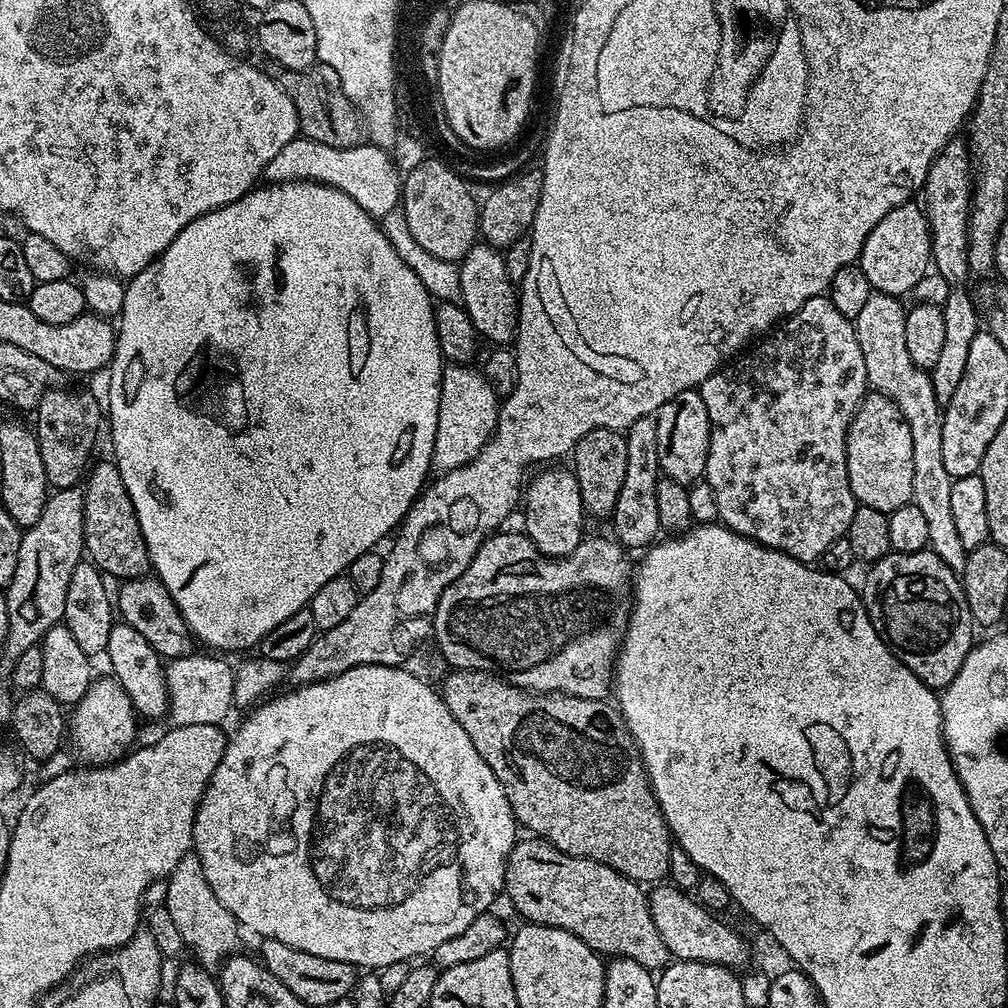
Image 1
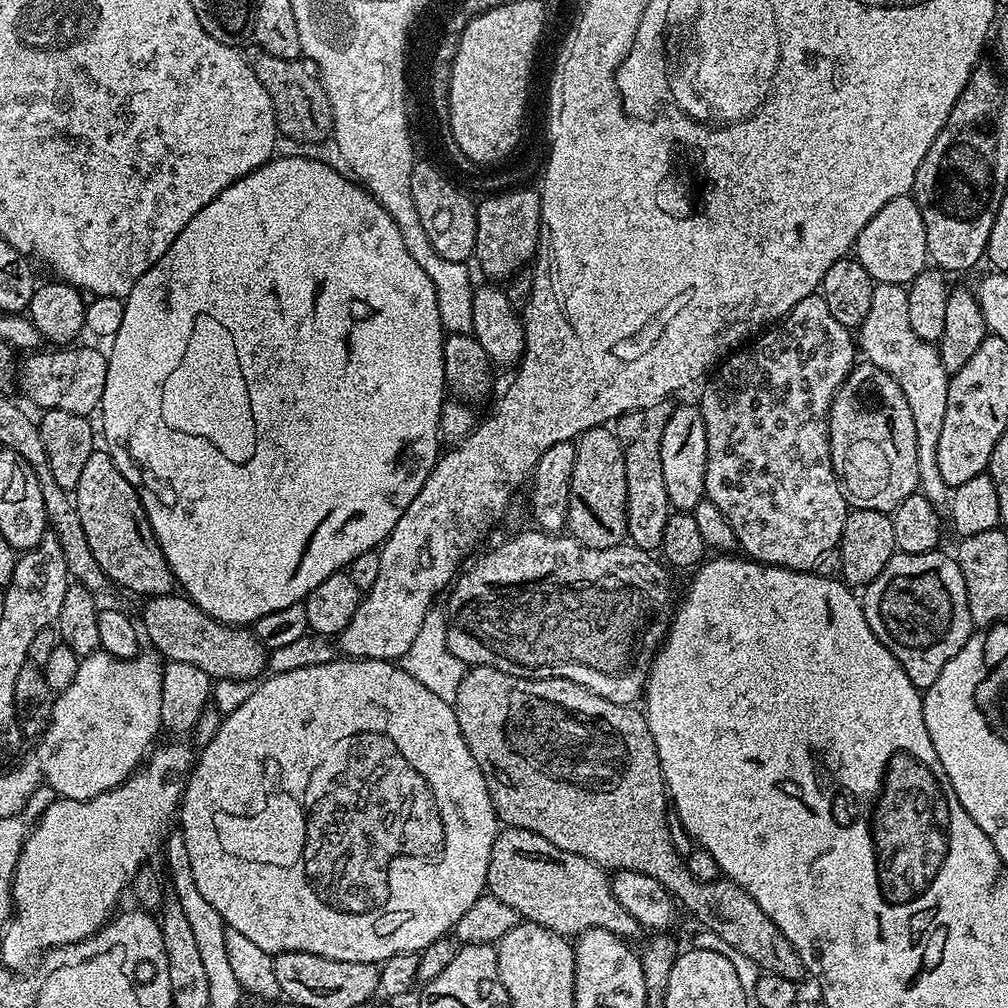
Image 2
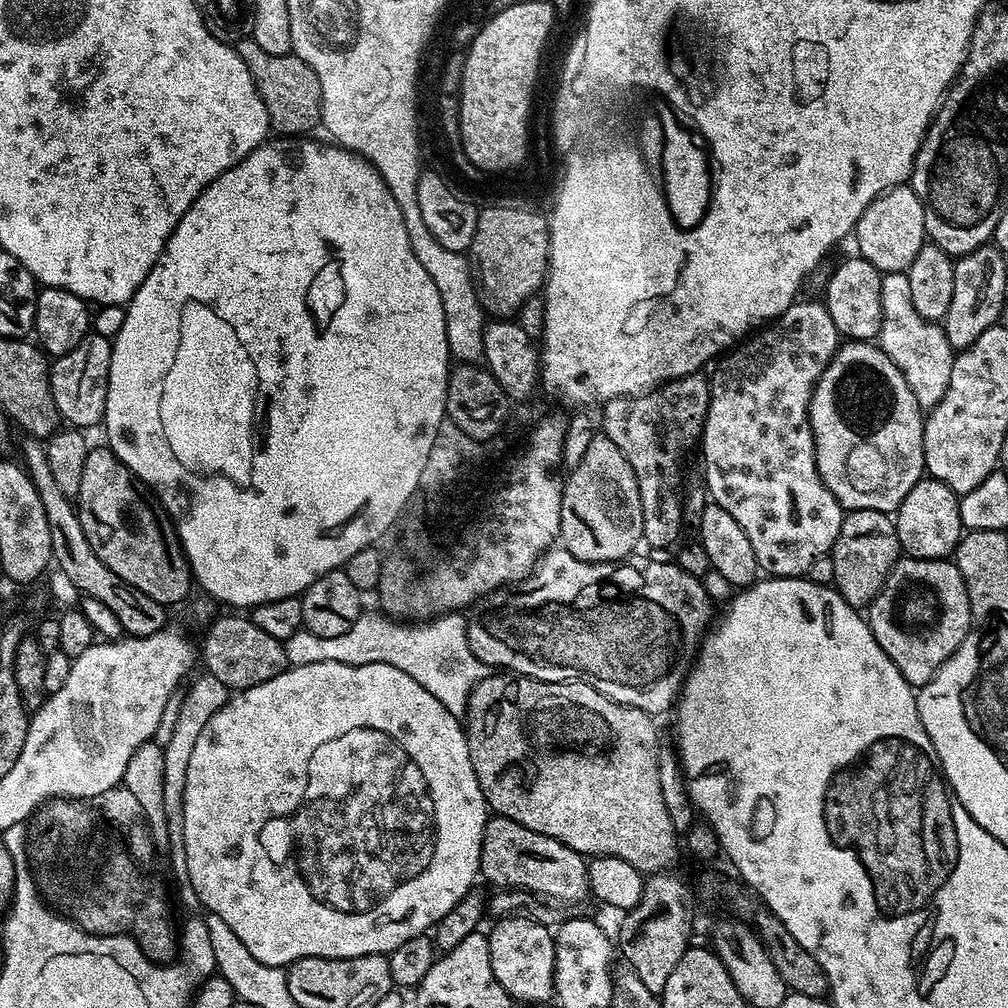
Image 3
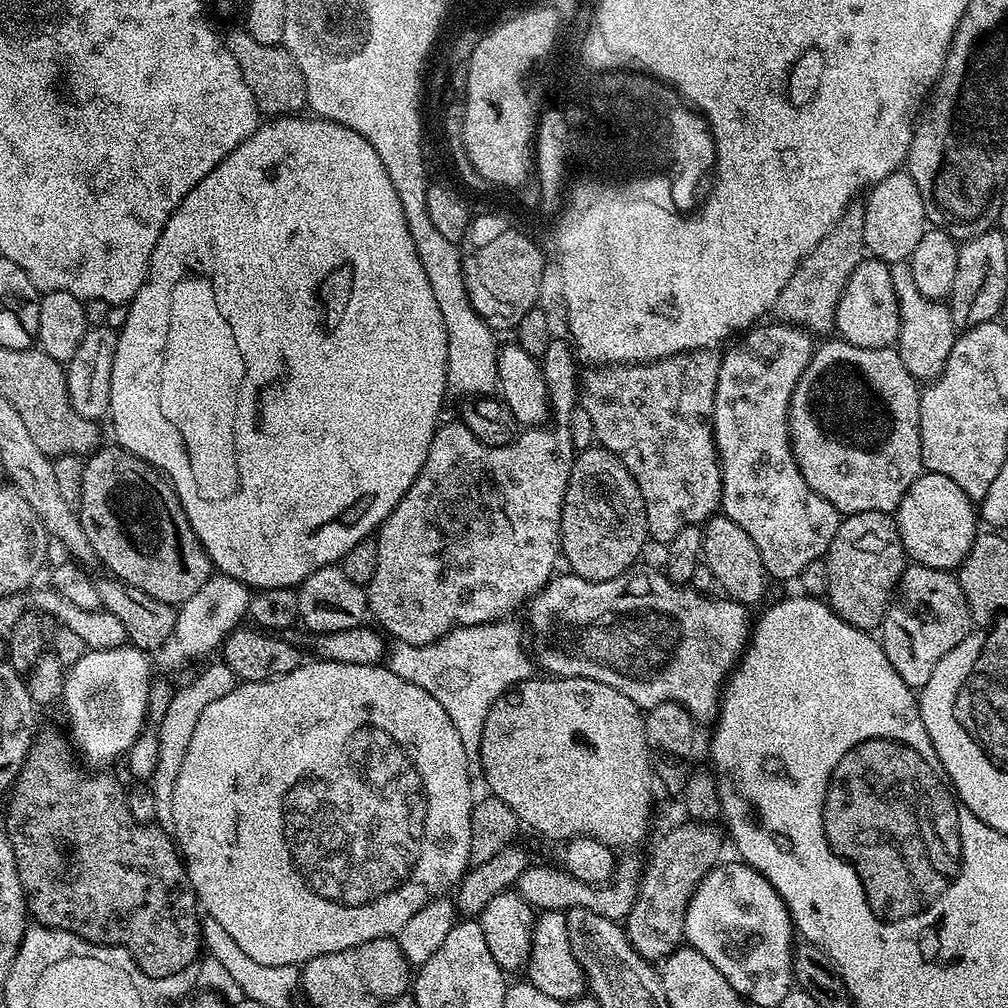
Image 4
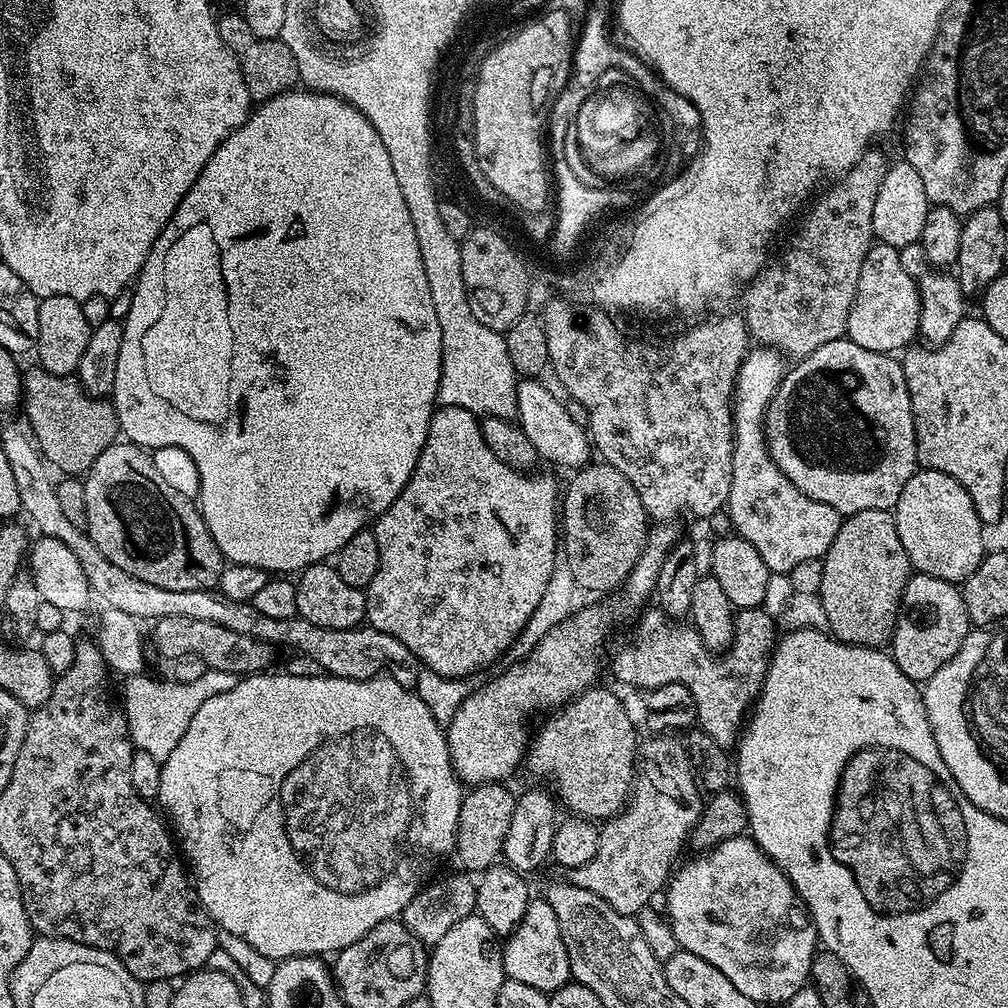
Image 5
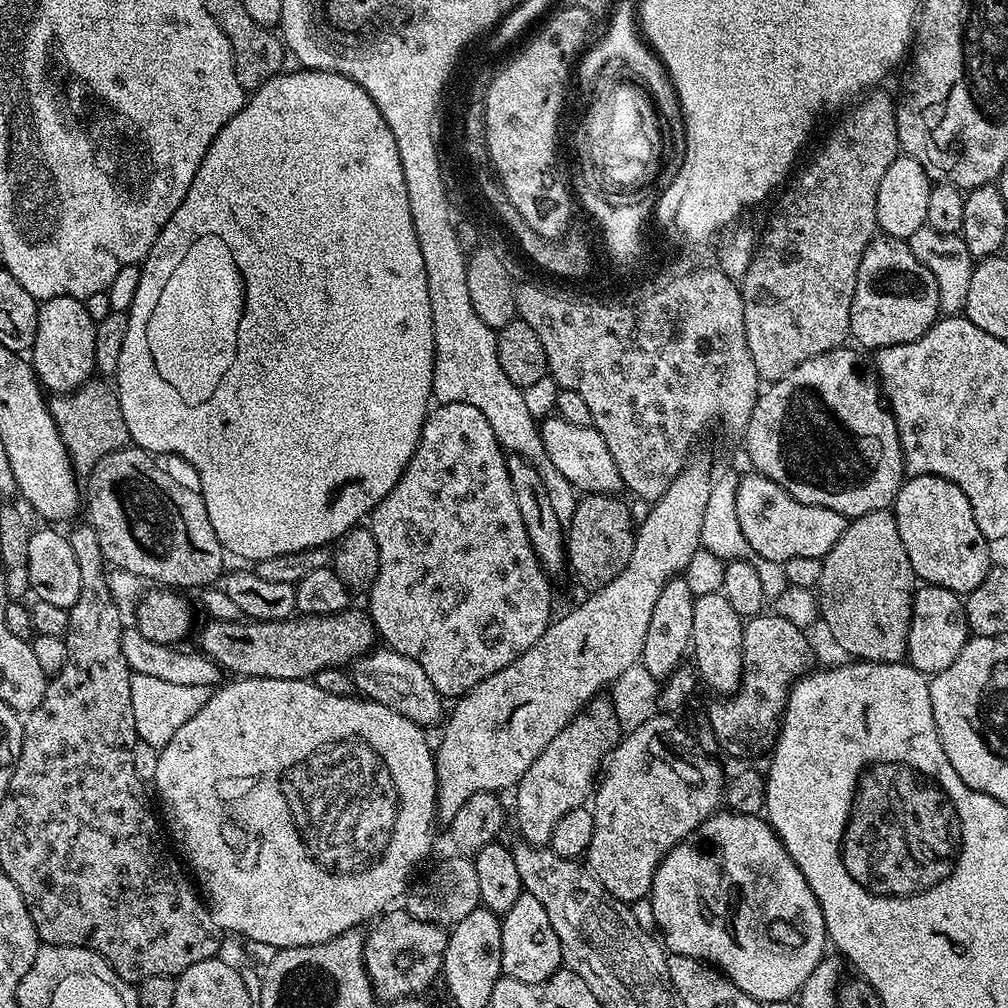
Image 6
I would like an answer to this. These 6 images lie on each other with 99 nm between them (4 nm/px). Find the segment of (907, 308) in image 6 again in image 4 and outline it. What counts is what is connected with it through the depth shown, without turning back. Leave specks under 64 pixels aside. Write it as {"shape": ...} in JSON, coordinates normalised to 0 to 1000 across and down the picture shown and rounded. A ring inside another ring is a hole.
{"shape":[[[858,256],[847,272],[843,272],[831,300],[828,328],[832,336],[856,345],[883,345],[892,338],[893,309],[883,276],[883,265],[877,259]]]}

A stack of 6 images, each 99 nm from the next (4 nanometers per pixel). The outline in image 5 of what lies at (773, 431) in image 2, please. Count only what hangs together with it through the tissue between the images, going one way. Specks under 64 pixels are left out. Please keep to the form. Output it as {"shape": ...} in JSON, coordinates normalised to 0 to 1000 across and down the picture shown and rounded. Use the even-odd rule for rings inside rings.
{"shape":[[[750,343],[740,351],[738,362],[734,364],[734,369],[730,373],[730,387],[726,403],[726,422],[728,423],[728,431],[730,432],[730,441],[728,442],[728,474],[724,474],[724,494],[720,501],[720,511],[725,523],[728,525],[729,531],[740,534],[740,538],[744,538],[744,542],[748,542],[748,546],[752,546],[752,551],[756,553],[756,558],[760,558],[763,568],[780,569],[784,565],[788,565],[788,562],[792,562],[792,558],[800,558],[803,554],[816,554],[820,550],[820,547],[823,546],[824,539],[827,538],[828,531],[832,528],[835,513],[831,506],[827,506],[827,502],[819,502],[815,498],[808,498],[808,494],[800,494],[800,490],[796,490],[796,486],[792,486],[792,482],[788,482],[784,478],[784,474],[780,474],[780,470],[776,470],[776,466],[772,466],[772,462],[766,457],[762,449],[762,439],[758,434],[758,412],[762,410],[762,400],[766,398],[768,391],[772,387],[772,383],[778,377],[779,368],[779,354],[771,351],[767,346]]]}

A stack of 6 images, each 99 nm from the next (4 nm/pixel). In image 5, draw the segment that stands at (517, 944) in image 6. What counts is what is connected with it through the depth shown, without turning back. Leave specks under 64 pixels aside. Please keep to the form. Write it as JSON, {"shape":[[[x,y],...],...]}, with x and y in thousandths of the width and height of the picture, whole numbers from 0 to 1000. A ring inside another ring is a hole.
{"shape":[[[542,891],[525,892],[518,915],[499,934],[500,967],[510,974],[522,974],[530,982],[547,986],[567,972],[565,950],[562,946],[562,935],[558,935],[558,923],[554,923],[554,911]]]}

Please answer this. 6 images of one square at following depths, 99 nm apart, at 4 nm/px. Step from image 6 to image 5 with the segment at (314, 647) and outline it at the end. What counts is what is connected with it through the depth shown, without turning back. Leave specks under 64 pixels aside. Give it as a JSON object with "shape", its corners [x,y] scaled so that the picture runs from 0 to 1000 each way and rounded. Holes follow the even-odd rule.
{"shape":[[[161,613],[150,620],[151,639],[159,651],[167,655],[179,655],[182,651],[195,651],[203,664],[227,666],[237,673],[247,669],[262,669],[270,659],[271,640],[256,637],[256,633],[244,633],[233,625],[224,625],[212,617],[192,617],[192,613]]]}

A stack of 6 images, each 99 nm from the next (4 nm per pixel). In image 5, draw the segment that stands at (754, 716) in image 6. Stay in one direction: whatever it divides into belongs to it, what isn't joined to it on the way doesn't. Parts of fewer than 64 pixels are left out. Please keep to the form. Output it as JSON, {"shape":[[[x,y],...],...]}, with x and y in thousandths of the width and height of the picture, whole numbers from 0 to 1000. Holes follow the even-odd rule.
{"shape":[[[644,602],[638,608],[640,611],[632,617],[627,632],[612,645],[611,652],[607,655],[608,669],[616,675],[614,676],[616,680],[627,685],[632,685],[632,683],[646,685],[662,679],[681,681],[688,692],[693,725],[704,728],[704,731],[712,736],[712,740],[721,744],[729,743],[736,729],[736,723],[739,721],[740,711],[756,685],[762,668],[762,658],[766,656],[766,649],[772,638],[771,616],[758,607],[756,602],[733,604],[728,611],[730,620],[726,630],[726,639],[717,650],[714,650],[706,647],[694,636],[692,625],[688,623],[686,618],[665,617],[665,612],[658,603],[647,602]]]}

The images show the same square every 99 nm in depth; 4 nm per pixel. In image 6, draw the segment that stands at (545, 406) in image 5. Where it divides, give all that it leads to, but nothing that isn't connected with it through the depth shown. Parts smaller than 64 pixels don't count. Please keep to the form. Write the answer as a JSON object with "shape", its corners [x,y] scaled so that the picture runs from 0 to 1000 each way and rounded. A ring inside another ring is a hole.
{"shape":[[[545,413],[545,417],[535,418],[538,442],[542,442],[546,458],[554,462],[556,469],[570,482],[572,489],[595,489],[603,492],[614,489],[619,484],[619,479],[613,470],[613,462],[609,462],[609,454],[605,454],[601,435],[597,435],[593,426],[565,423],[565,419],[562,419],[556,413]]]}

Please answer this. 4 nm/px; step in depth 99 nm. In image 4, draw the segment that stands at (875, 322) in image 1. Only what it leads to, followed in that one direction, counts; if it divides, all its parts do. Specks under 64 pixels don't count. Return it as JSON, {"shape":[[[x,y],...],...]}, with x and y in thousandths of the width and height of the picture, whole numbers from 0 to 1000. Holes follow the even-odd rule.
{"shape":[[[900,258],[884,263],[883,276],[893,309],[893,354],[895,359],[899,359],[899,367],[903,367],[903,371],[908,373],[910,378],[924,379],[938,363],[938,355],[942,355],[942,347],[946,343],[950,327],[946,323],[939,301],[915,296],[911,284],[907,281],[907,272],[903,272]]]}

